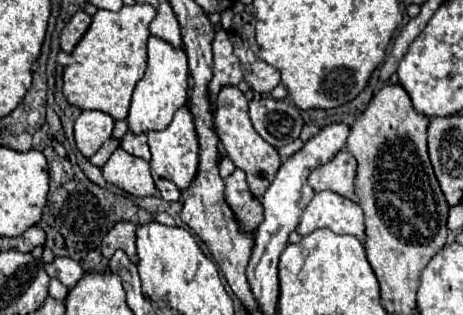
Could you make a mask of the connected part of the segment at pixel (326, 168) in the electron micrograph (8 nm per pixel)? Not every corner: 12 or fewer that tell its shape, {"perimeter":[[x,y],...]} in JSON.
{"perimeter":[[342,149],[308,175],[310,187],[350,201],[356,159]]}

